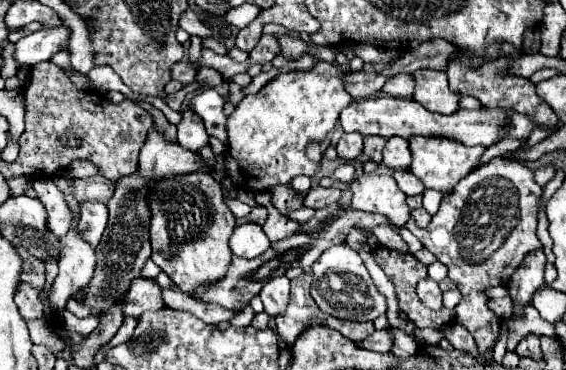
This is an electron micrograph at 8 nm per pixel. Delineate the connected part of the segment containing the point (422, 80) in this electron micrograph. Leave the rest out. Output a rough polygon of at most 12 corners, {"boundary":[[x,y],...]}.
{"boundary":[[445,71],[415,73],[413,99],[451,115],[461,93],[451,91]]}

